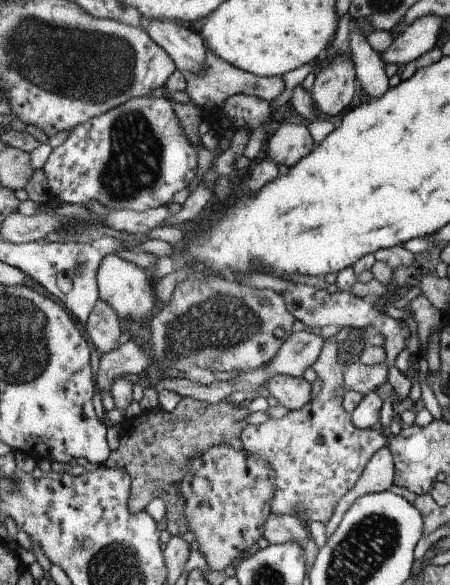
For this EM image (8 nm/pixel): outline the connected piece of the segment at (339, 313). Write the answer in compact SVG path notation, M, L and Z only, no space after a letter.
M294 284L290 286L288 290L282 292L282 300L284 300L284 306L288 310L288 314L294 316L296 322L302 322L302 326L306 330L320 330L322 326L340 326L340 328L354 328L354 330L370 330L372 334L382 334L384 336L384 354L386 354L386 368L388 368L388 374L386 374L386 380L388 384L392 386L394 394L398 396L400 400L400 406L406 404L408 400L408 394L410 394L410 380L396 368L396 356L404 350L404 342L408 342L410 338L410 330L408 330L408 324L400 324L400 320L394 320L394 318L388 318L382 310L376 310L372 306L370 300L362 300L362 298L356 298L354 294L350 292L334 292L334 294L328 294L326 290L320 290L320 288L314 288L310 284Z

